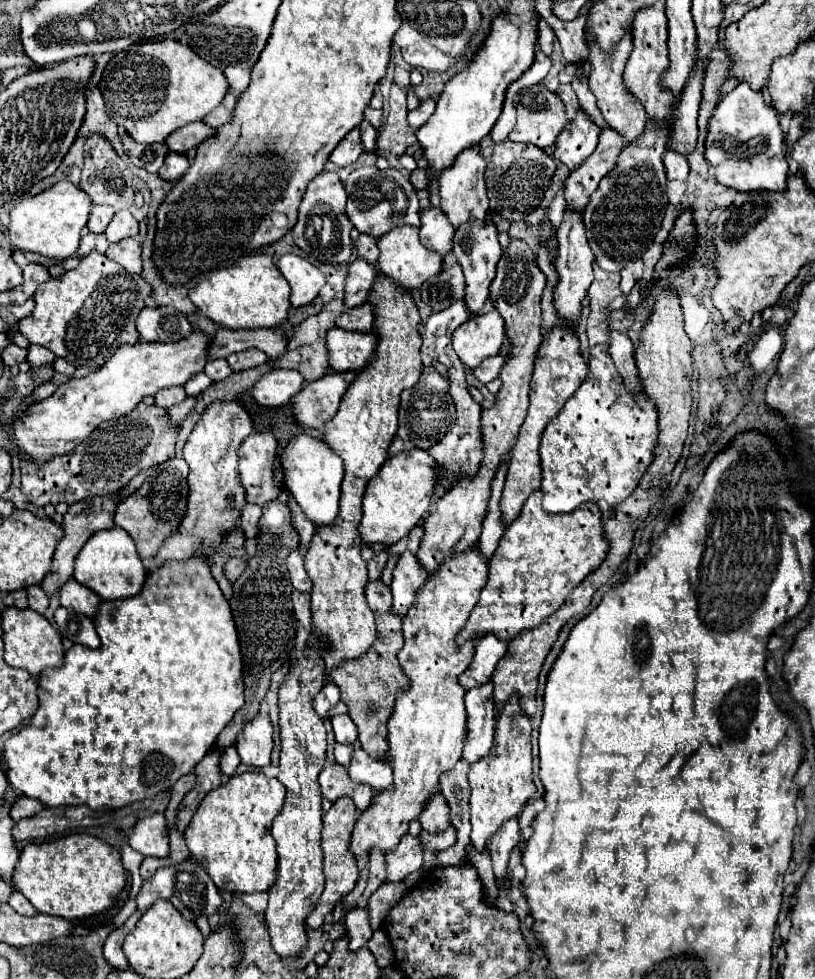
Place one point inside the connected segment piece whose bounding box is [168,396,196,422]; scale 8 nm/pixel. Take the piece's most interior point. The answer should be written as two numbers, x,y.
180,411

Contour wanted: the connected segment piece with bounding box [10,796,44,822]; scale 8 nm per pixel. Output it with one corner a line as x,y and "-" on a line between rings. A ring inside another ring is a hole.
20,796
18,800
16,800
16,804
12,806
12,818
18,822
18,820
22,820
22,818
26,818
26,816
32,816
32,814
38,814
40,810
42,810
44,806
38,802
38,800
34,800
34,798
28,798
28,796

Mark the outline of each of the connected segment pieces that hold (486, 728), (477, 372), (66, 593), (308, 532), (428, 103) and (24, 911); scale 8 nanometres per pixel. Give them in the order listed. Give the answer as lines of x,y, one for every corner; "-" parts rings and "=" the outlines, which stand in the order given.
492,680
466,692
466,710
468,710
468,738
464,744
462,758
468,764
478,762
490,752
496,726
496,708
492,694
=
500,354
490,356
490,358
486,358
480,366
476,366
476,368
472,370
472,372
474,372
474,378
476,378
478,382
482,382
482,384
488,384
490,380
494,380
494,378
498,376
502,364
504,364
504,360
502,360
=
70,578
60,592
60,604
64,608
72,608
88,618
94,618
98,612
98,604
102,604
102,600
96,596
96,592
92,592
90,588
82,586
80,582
76,582
74,578
=
288,492
288,508
292,512
292,520
294,520
294,528
296,528
298,536
300,536
300,544
302,544
302,548
308,548
308,544
310,544
316,528
314,528
314,524
310,524
310,520
306,520
306,514
298,508
298,504
290,496
290,492
=
427,98
421,100
421,104
415,110
408,113
408,124
414,128
420,128
424,125
430,116
435,112
436,104
433,104
433,99
=
12,892
12,896
10,896
10,900
8,900
8,904
16,910
16,912
20,912
22,916
36,916
38,912
34,910
34,906
20,894
20,892

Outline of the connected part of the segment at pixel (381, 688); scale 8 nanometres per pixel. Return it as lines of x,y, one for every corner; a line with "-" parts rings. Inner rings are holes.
382,580
366,584
366,598
376,616
376,640
366,656
360,656
358,660
344,660
338,668
334,668
334,672
330,672
330,676
342,690
342,702
348,706
348,716
358,728
358,740
362,748
370,756
386,756
386,722
394,710
396,692
408,684
406,674
402,672
396,658
404,644
402,618
398,614
392,614
392,592
390,586

